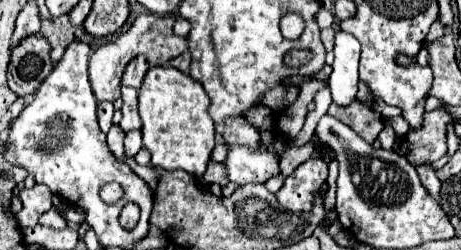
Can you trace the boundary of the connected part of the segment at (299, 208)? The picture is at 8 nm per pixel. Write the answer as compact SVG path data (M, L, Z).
M317 156L317 158L311 158L311 160L303 162L299 168L295 168L293 174L285 178L285 184L281 186L281 190L275 194L279 204L283 208L291 210L291 212L307 212L307 210L311 210L313 204L315 204L315 194L323 188L325 180L327 180L327 166L329 166L329 162Z

